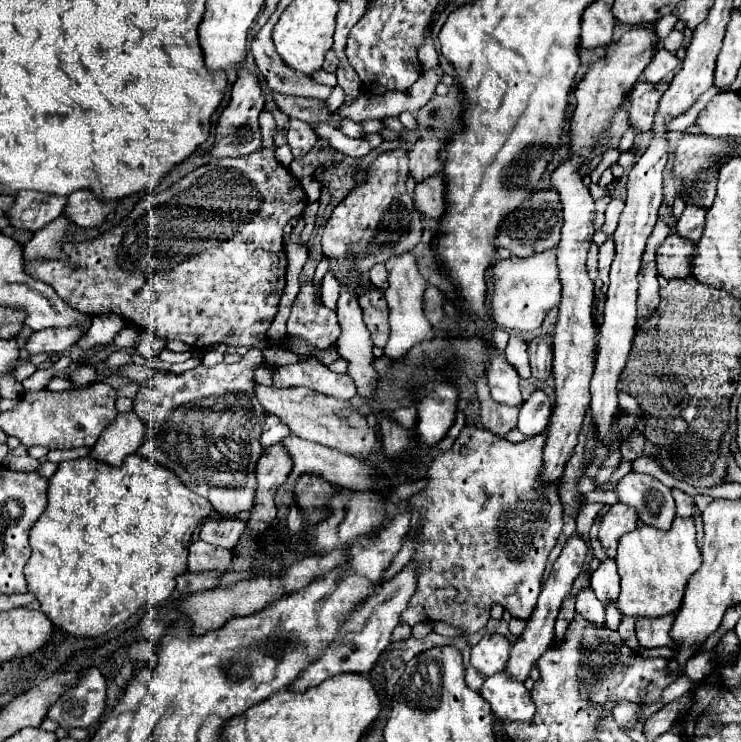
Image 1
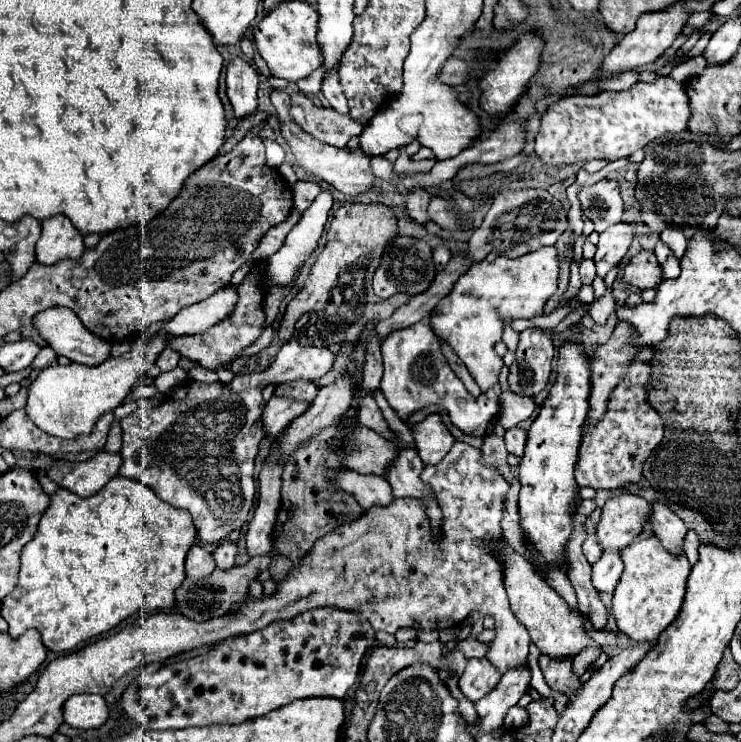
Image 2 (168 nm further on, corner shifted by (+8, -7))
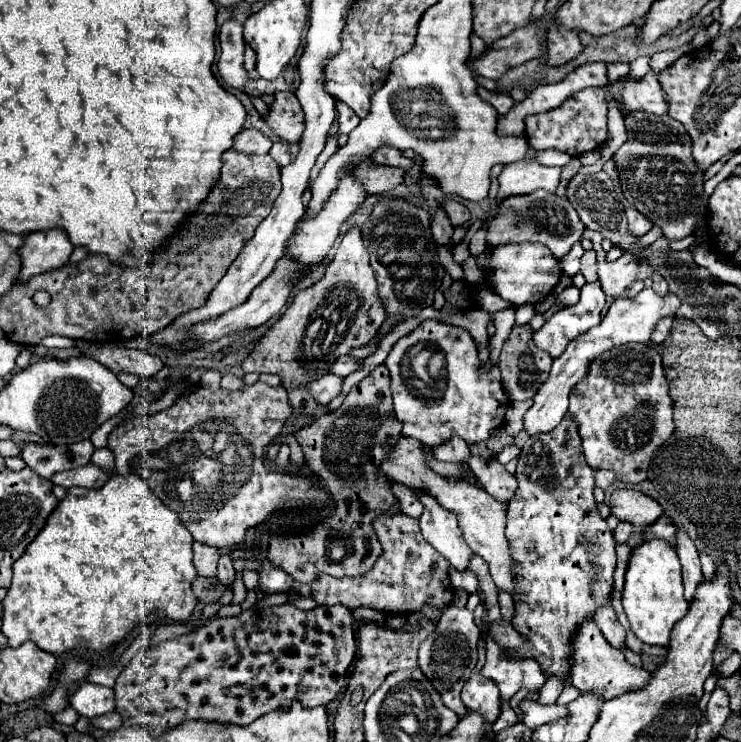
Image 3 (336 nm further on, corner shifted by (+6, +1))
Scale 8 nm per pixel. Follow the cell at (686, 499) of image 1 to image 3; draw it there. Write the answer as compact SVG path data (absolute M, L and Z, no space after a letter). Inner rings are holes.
M699 552L702 572L707 580L711 580L716 572L716 564L704 552Z

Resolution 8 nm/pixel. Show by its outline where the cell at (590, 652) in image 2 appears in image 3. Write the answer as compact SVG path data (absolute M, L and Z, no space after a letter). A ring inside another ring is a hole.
M548 677L545 684L538 692L538 702L544 705L556 703L564 688L562 684L564 684L566 680L567 678L559 679L558 677Z

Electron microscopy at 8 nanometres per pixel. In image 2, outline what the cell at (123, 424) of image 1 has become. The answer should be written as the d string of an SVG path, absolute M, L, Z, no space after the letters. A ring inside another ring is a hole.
M99 451L87 461L69 462L57 461L49 469L49 477L55 479L59 487L65 487L81 497L89 497L97 493L111 477L119 473L121 467L121 453L109 453L109 451ZM59 469L59 475L57 475Z

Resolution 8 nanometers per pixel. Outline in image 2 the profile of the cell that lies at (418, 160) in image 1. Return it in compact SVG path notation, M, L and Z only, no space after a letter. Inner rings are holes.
M421 185L413 187L413 189L407 193L407 213L409 213L411 219L415 219L415 221L421 223L421 225L425 225L425 223L429 221L429 217L427 217L429 197L431 197L431 195L429 195Z

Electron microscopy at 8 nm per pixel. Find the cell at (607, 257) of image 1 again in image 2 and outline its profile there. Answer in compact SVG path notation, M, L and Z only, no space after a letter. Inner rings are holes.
M623 221L617 223L615 227L609 227L607 231L603 231L599 235L597 253L593 257L599 277L605 277L613 267L617 267L617 263L627 253L633 235L635 235L635 231Z

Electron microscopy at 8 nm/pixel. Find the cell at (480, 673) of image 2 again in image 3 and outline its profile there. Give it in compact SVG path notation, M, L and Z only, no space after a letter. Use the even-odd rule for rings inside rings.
M475 671L465 683L461 701L469 711L479 713L487 723L495 723L501 713L501 697L495 683L485 679L479 671Z

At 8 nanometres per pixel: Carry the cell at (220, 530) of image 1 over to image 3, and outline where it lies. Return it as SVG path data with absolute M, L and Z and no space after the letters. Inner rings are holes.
M223 555L221 559L219 559L219 571L217 571L217 579L221 581L221 583L225 583L225 587L233 587L233 583L235 583L235 577L237 575L237 571L233 569L233 565L231 565L231 557L229 555Z

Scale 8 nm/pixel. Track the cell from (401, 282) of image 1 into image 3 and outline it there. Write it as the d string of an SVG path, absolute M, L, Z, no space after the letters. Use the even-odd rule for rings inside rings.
M429 319L423 321L413 333L399 339L389 357L387 357L387 369L391 373L391 391L393 391L393 403L395 403L395 417L403 423L403 435L419 439L427 447L437 447L447 443L453 435L467 441L467 445L487 441L491 431L497 427L503 427L505 423L505 411L509 407L509 397L503 391L501 385L501 373L497 367L499 359L493 363L491 369L481 375L479 369L483 363L479 361L477 347L469 331L453 325L445 325L441 321Z

